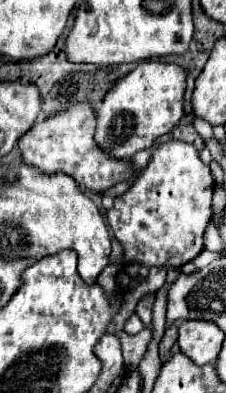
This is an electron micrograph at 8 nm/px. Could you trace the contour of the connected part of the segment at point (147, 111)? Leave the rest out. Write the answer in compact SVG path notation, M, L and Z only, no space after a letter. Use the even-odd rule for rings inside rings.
M140 63L134 71L120 77L106 93L98 115L96 143L116 159L132 159L138 151L148 149L154 139L170 133L184 115L186 71L174 63Z

